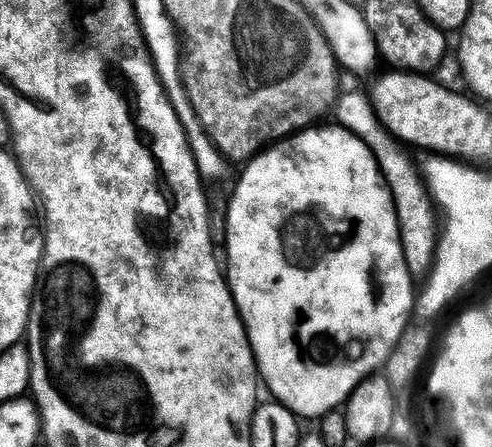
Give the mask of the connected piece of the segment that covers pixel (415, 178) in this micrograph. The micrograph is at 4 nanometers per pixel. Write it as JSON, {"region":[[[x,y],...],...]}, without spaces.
{"region":[[[370,110],[367,111],[355,111],[352,113],[351,123],[349,122],[350,130],[354,131],[366,143],[368,149],[375,155],[375,160],[379,162],[379,168],[383,171],[387,187],[391,190],[391,195],[395,199],[403,252],[407,258],[407,264],[412,276],[420,277],[419,275],[421,274],[424,276],[432,268],[435,259],[437,244],[435,215],[437,217],[437,207],[420,172],[418,170],[415,172],[414,165],[405,156],[398,155],[401,147],[397,139],[379,122],[378,118]]]}

